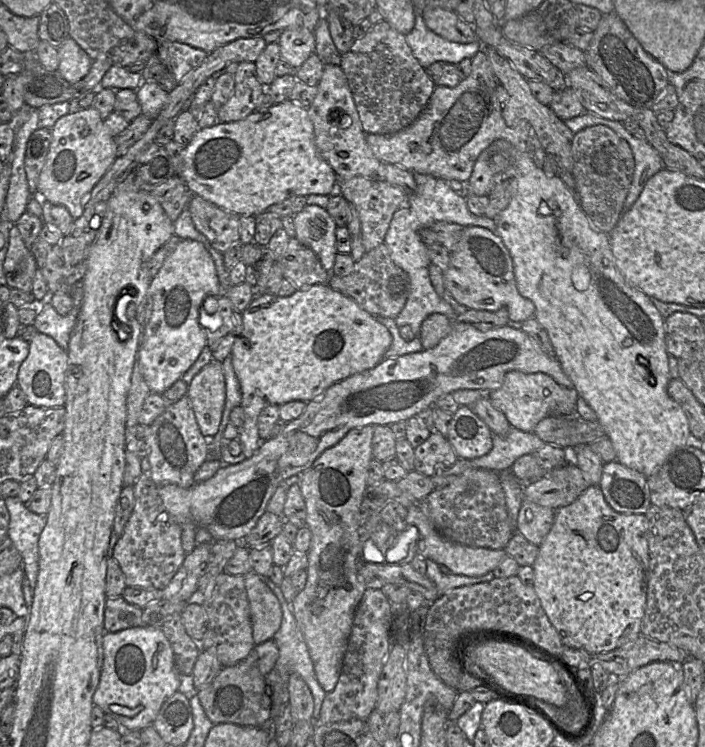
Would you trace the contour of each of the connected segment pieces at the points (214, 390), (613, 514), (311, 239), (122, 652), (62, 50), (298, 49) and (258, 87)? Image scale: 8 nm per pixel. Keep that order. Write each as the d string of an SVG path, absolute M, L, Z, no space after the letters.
M212 360L189 384L187 397L201 434L209 441L217 433L226 401L222 362Z
M589 486L573 503L556 510L553 526L540 544L532 565L533 587L565 647L606 653L633 643L642 635L649 579L647 531L645 514L614 511L599 486Z
M306 205L293 216L295 238L311 249L320 260L324 269L332 276L332 269L337 254L336 227L334 220L326 209Z
M148 625L106 632L102 643L103 664L93 704L111 715L122 731L142 731L153 725L165 700L179 689L181 674L172 647L161 628Z
M67 37L58 46L57 72L70 84L80 81L88 72L92 59L79 45Z
M307 29L284 30L278 39L281 59L298 69L315 52L314 33Z
M255 74L236 84L231 98L217 110L218 122L227 123L245 119L255 111L258 99L265 89Z

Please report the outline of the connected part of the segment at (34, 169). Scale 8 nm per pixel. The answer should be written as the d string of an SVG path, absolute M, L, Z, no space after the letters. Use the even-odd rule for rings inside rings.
M38 128L29 137L26 144L24 169L29 191L37 194L40 173L45 165L51 143L51 129Z

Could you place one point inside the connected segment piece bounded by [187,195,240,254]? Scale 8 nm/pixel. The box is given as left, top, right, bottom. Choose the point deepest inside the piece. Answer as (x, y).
(221, 228)

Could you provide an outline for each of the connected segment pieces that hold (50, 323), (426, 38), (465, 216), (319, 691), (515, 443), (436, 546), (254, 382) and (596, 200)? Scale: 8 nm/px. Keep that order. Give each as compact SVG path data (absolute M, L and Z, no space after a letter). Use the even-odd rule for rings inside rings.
M82 281L74 284L69 295L72 298L72 309L64 316L57 313L49 297L33 303L36 310L36 318L33 322L35 328L38 332L53 338L66 352L81 308L83 298Z
M417 13L415 25L410 33L405 35L407 44L420 65L427 69L435 62L459 64L463 59L472 59L483 44L480 41L462 44L451 42L431 31L424 19Z
M414 173L417 184L414 193L409 194L409 207L398 209L391 220L384 238L384 244L388 247L392 261L396 266L404 270L409 278L409 294L402 311L394 319L397 327L409 325L416 337L420 335L422 322L431 314L440 313L451 321L456 321L457 314L451 305L440 297L432 286L429 276L431 261L428 256L428 247L422 242L419 230L424 226L432 226L438 221L451 222L461 226L479 226L497 233L496 218L476 216L467 206L466 199L455 192L446 180L431 175Z
M262 577L262 580L278 598L282 609L280 628L272 638L279 650L279 657L274 668L285 682L292 673L297 673L307 684L314 700L313 719L316 721L327 693L317 681L308 647L292 613L292 603L285 600L280 586L271 579Z
M510 427L505 436L492 433L493 447L489 453L471 461L473 468L486 469L497 473L511 471L513 463L526 454L533 454L545 443L534 433L523 432Z
M416 502L408 507L405 522L407 525L416 526L419 531L417 555L423 559L431 559L438 565L448 567L450 572L455 575L482 576L488 572L493 572L507 555L504 549L494 550L482 547L468 547L445 538L421 510L420 502Z
M328 283L326 284L315 284L310 287L297 289L292 295L287 297L280 297L272 294L265 294L260 297L254 297L250 304L242 311L242 322L243 329L241 334L236 338L231 353L231 363L236 374L236 377L240 384L241 390L241 403L240 406L244 410L244 423L238 428L239 435L238 440L241 444L242 453L246 458L252 457L255 452L260 447L260 444L263 440L259 437L258 433L258 417L261 411L268 405L282 405L290 401L305 401L310 402L320 395L323 394L329 387L332 385L349 378L358 373L362 373L363 371L374 368L378 365L382 360L384 353L390 347L392 342L392 336L389 330L381 324L376 316L370 314L369 312L361 309L358 304L338 291L333 290Z
M595 125L574 135L572 157L571 174L579 191L579 205L594 230L609 235L622 216L622 209L633 180L635 162L631 147L611 128Z

